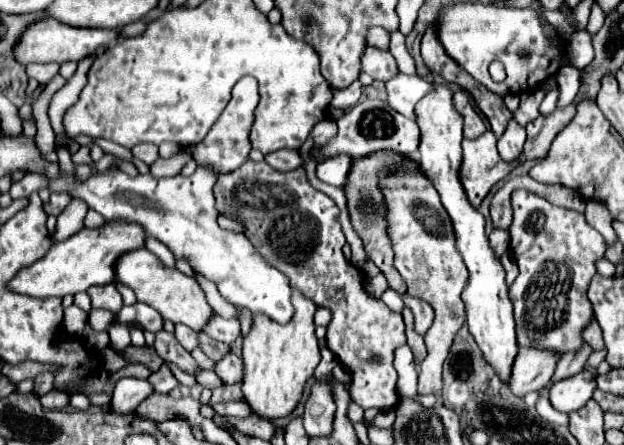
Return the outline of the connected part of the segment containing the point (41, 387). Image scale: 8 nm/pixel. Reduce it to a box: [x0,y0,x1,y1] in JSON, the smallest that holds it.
[35,373,53,395]

